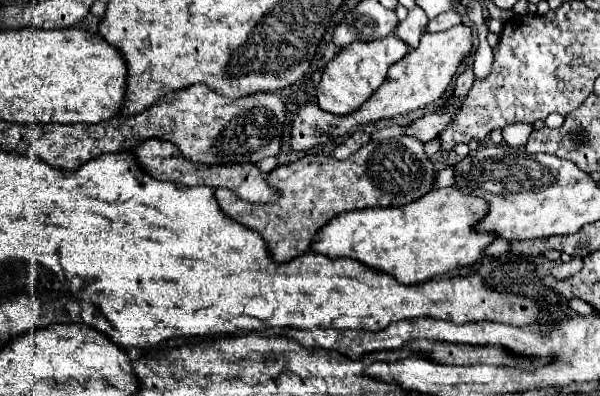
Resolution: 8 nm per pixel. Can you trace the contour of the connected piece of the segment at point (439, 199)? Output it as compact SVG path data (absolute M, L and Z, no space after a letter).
M442 187L420 197L420 201L414 201L412 205L404 205L400 209L364 209L356 213L342 213L340 217L336 217L336 221L332 221L332 225L320 229L320 237L316 237L316 245L312 247L312 251L320 251L328 257L358 259L372 269L390 273L392 277L396 277L398 283L414 285L428 279L440 279L458 267L466 267L482 259L486 247L498 239L496 233L484 233L476 229L486 213L488 203L484 199L466 195L462 189Z

